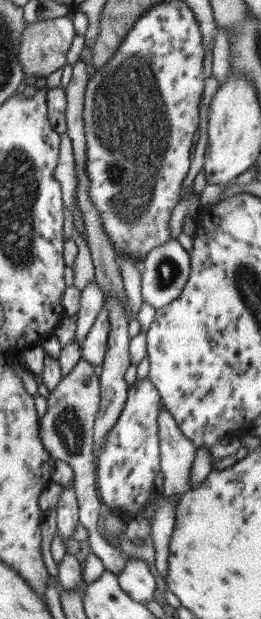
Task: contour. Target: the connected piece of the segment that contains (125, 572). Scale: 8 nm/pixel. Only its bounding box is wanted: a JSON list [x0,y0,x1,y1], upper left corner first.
[116,559,155,602]

